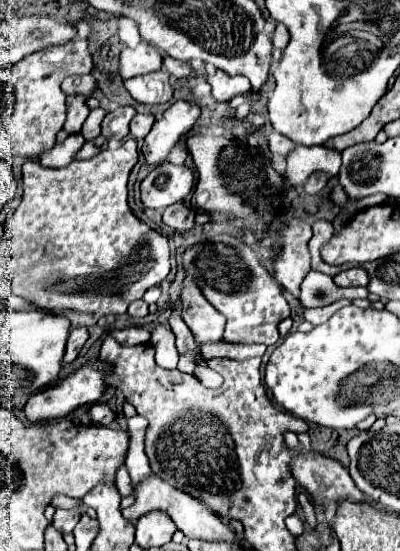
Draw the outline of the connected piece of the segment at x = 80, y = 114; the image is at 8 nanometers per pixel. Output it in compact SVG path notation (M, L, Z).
M69 96L67 98L67 120L63 124L63 130L67 134L75 134L81 130L81 124L85 122L89 114L89 108L85 106L85 98L81 96Z

